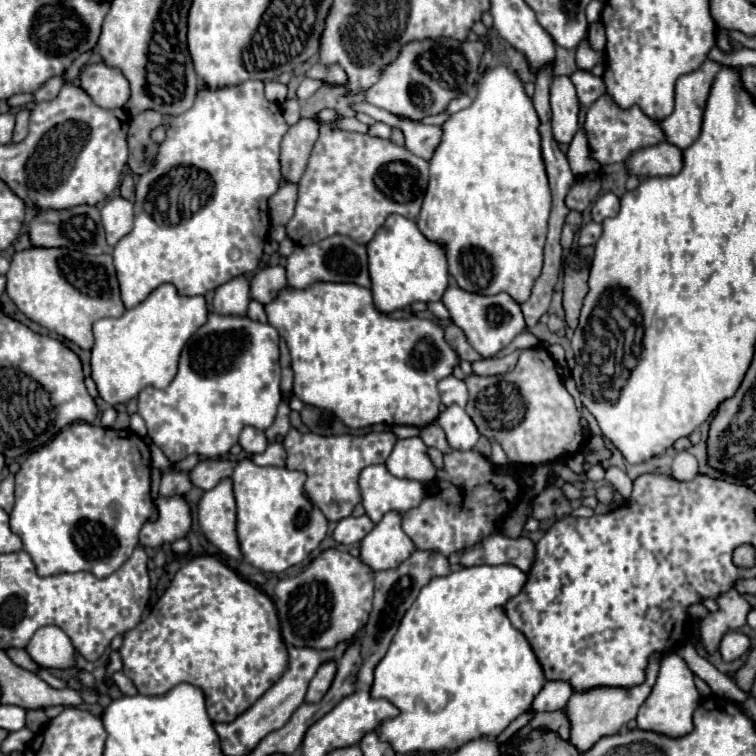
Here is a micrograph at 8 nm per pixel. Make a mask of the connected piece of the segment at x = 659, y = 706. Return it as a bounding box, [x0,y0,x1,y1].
[636,652,700,738]

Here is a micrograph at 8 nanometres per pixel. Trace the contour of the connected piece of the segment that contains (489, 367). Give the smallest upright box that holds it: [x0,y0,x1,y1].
[472,350,520,376]

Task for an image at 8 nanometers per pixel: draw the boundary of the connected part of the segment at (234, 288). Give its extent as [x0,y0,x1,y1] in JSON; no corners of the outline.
[214,276,250,316]

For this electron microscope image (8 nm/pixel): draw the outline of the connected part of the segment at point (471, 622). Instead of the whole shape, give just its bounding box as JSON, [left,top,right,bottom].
[370,564,546,754]

